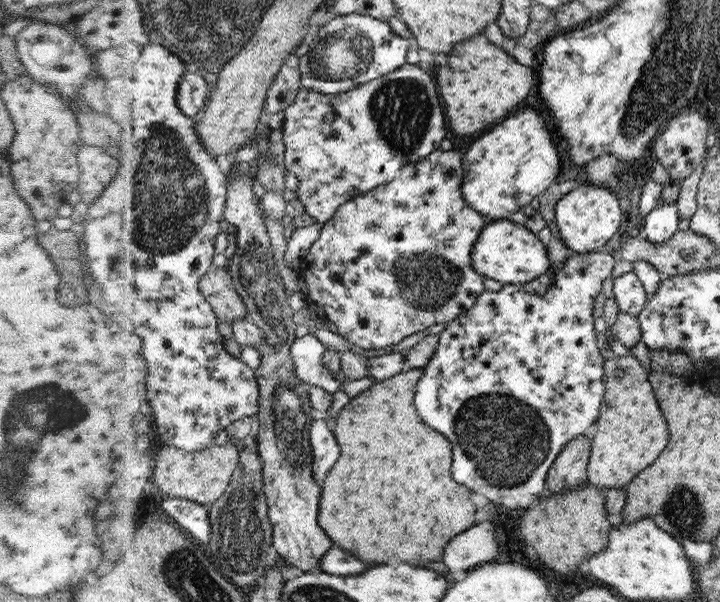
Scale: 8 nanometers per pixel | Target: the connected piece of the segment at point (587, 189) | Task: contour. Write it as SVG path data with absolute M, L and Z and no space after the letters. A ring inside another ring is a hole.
M578 182L577 187L565 194L555 206L555 221L563 243L577 253L591 253L602 248L618 230L622 222L622 211L611 190Z

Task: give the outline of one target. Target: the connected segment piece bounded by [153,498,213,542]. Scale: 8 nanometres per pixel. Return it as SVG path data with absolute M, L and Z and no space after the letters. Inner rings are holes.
M170 498L170 500L162 500L158 506L153 507L166 512L177 520L183 530L191 536L200 538L202 542L210 542L210 538L213 538L209 506L196 500Z

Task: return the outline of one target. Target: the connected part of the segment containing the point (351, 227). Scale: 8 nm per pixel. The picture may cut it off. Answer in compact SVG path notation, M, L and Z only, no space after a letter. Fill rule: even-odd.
M439 149L426 159L401 168L396 179L391 180L389 183L381 184L365 192L357 199L343 204L341 210L337 212L337 216L334 216L333 220L330 220L322 228L318 242L305 256L306 266L308 266L305 274L305 282L308 284L308 301L315 306L320 315L334 322L338 326L341 336L350 343L364 349L384 348L385 346L398 344L407 336L426 331L429 326L456 320L460 315L464 315L466 311L469 311L474 306L474 303L477 302L476 296L480 297L484 292L484 284L482 284L484 278L472 268L471 252L481 230L492 221L466 204L464 193L461 191L464 176L463 155L460 152L454 152L454 149L448 150L448 152Z

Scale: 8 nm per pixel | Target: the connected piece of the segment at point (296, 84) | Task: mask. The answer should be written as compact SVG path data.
M294 52L277 76L267 102L268 113L281 117L290 106L296 104L302 86L301 57Z

